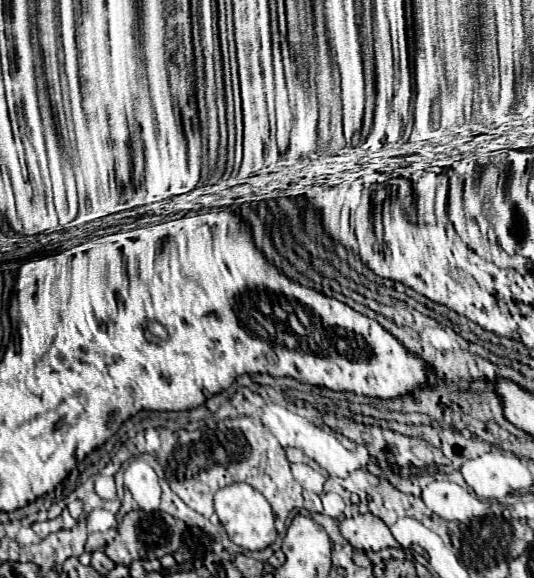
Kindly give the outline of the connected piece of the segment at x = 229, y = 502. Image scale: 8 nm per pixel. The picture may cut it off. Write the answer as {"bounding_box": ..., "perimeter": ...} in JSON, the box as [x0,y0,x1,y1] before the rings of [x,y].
{"bounding_box":[215,483,277,551],"perimeter":[[[233,483],[227,485],[223,489],[219,489],[215,493],[215,513],[221,521],[221,525],[225,527],[225,533],[229,535],[229,539],[249,551],[259,551],[269,547],[275,539],[277,539],[277,531],[275,531],[275,515],[271,511],[269,501],[255,491],[251,485],[247,483]]]}

